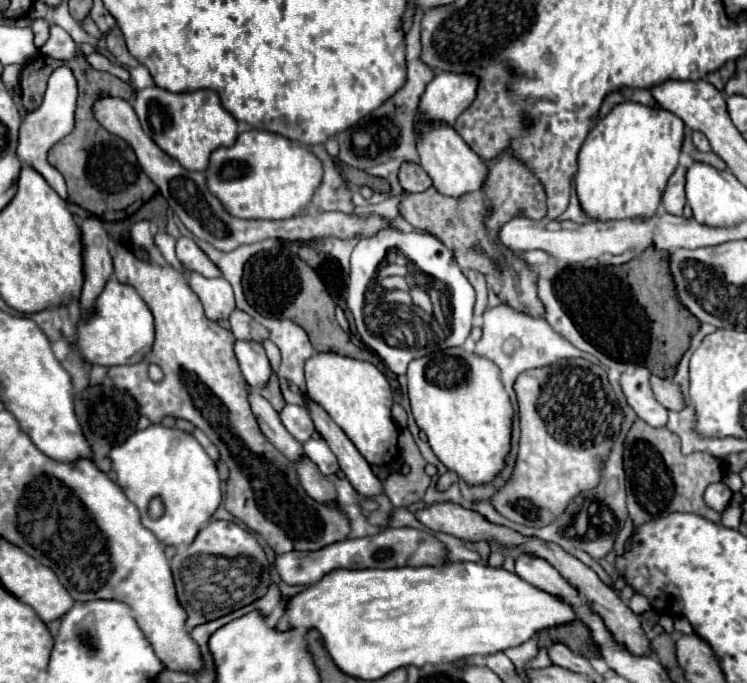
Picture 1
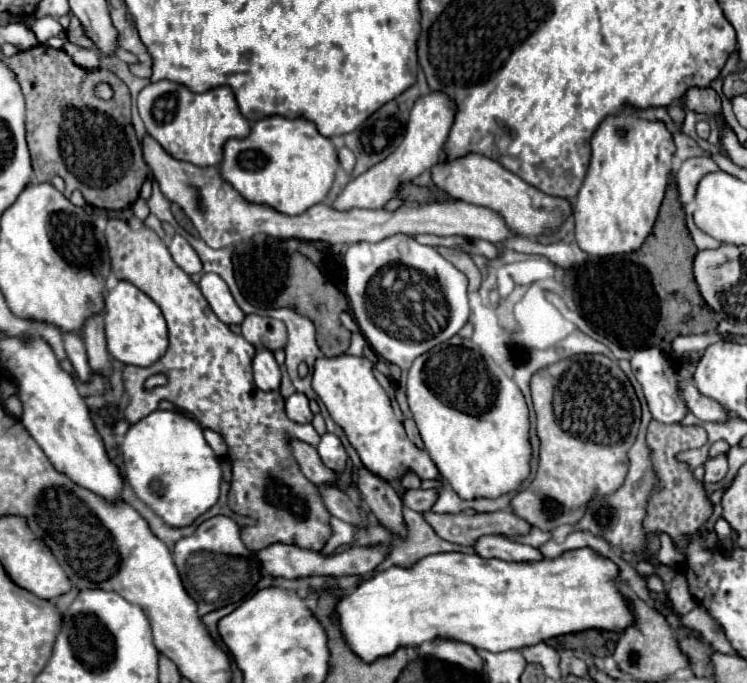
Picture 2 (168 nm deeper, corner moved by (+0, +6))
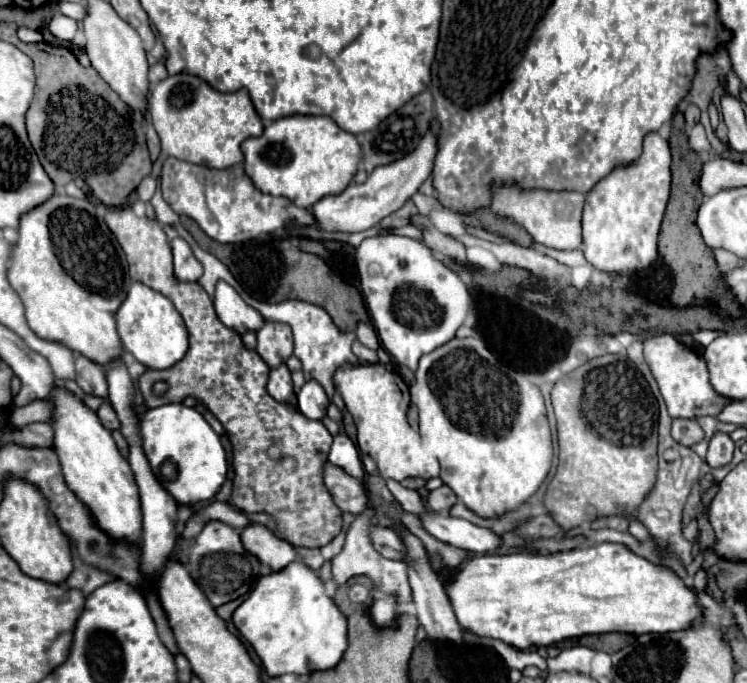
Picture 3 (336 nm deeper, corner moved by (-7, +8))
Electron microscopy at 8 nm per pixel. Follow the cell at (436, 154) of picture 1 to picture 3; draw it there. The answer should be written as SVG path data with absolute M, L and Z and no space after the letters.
M497 187L491 201L491 211L503 217L511 217L515 223L525 227L525 231L541 245L571 251L583 245L581 237L581 213L585 195L573 191L541 191L529 189L519 191L515 187Z

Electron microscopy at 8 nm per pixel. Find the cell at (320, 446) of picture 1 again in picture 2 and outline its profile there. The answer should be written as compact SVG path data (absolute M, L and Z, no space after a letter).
M332 433L322 435L322 439L320 439L320 443L318 443L316 449L318 449L318 455L320 455L322 463L328 469L332 469L334 473L344 471L346 461L348 461L348 455L346 455L346 449L336 435L332 435Z

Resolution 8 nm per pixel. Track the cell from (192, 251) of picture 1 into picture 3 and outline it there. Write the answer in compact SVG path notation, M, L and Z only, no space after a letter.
M181 237L171 241L171 251L173 251L173 273L175 273L175 279L185 283L185 281L197 281L203 275L203 267L199 265L199 261L191 253L189 245Z

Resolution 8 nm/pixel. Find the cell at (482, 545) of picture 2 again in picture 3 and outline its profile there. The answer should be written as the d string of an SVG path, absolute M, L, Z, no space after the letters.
M427 511L419 515L421 525L439 541L445 541L453 547L467 549L473 553L487 553L491 549L497 549L501 539L483 527L477 527L465 519L451 517L447 513Z

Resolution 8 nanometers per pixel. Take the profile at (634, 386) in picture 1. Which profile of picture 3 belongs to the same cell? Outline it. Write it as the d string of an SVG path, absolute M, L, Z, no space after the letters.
M659 335L645 341L645 361L651 367L653 377L661 389L661 395L667 403L671 417L685 417L693 419L699 415L715 415L725 405L725 397L715 393L713 385L709 383L709 373L703 355L695 353L693 349L679 343L673 335Z

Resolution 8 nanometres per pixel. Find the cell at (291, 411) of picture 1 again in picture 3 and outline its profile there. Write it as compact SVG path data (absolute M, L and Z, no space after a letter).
M307 381L301 387L297 401L299 401L299 411L309 419L323 419L327 415L329 399L325 395L325 389L317 381Z

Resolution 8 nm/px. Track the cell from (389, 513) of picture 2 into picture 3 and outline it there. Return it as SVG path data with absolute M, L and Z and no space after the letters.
M405 529L405 535L403 535L403 541L405 541L405 547L407 547L407 565L409 565L409 583L411 583L411 589L413 589L413 601L415 601L415 613L417 613L417 619L419 623L423 625L423 629L427 631L427 635L431 639L449 639L449 641L455 641L459 643L463 639L463 633L461 633L461 625L457 623L457 617L451 609L451 601L445 593L445 587L443 583L439 581L439 575L433 571L433 567L429 565L429 559L427 559L427 551L423 547L423 543Z

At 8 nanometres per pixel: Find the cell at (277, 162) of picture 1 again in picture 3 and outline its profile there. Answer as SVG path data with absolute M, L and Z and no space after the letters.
M293 115L273 121L259 137L245 139L241 145L245 155L245 173L263 193L283 195L299 207L311 207L325 195L337 195L351 183L363 159L361 145L353 133L335 125L331 117Z

